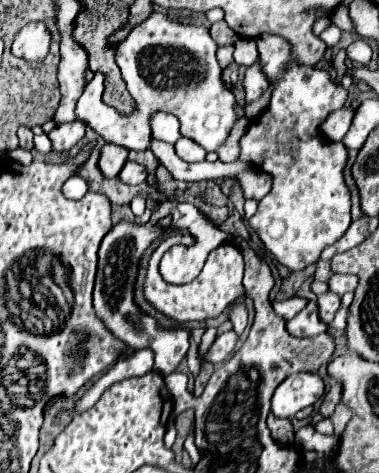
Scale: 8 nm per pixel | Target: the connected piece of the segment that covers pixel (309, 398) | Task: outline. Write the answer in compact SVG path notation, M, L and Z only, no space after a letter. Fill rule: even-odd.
M292 374L272 396L272 414L292 418L298 410L312 406L324 394L324 384L318 374Z

